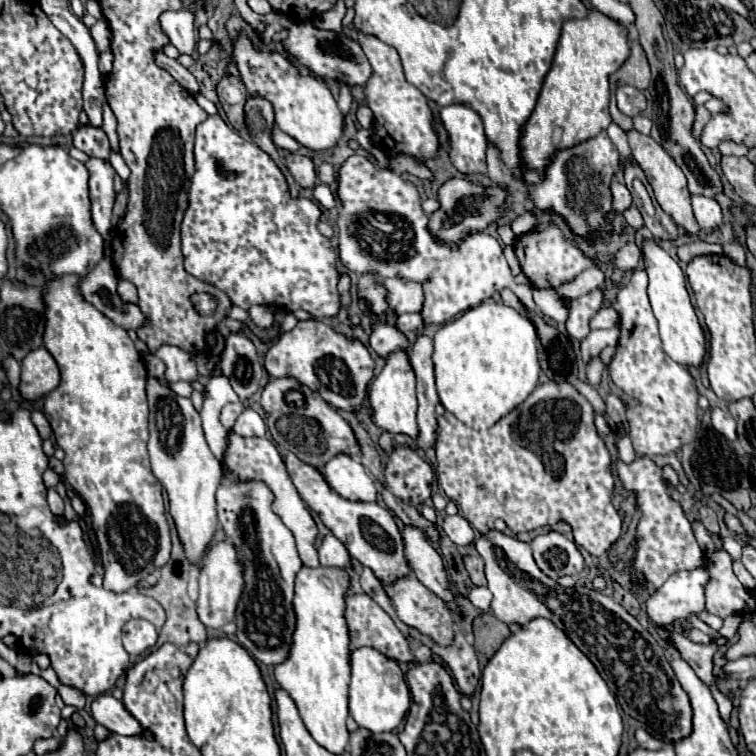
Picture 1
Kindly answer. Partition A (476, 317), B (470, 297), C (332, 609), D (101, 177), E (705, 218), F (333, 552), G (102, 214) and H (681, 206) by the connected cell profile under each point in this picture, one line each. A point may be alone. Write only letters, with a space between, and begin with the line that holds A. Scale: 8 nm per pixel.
A
B
C
D G
E
F
H

